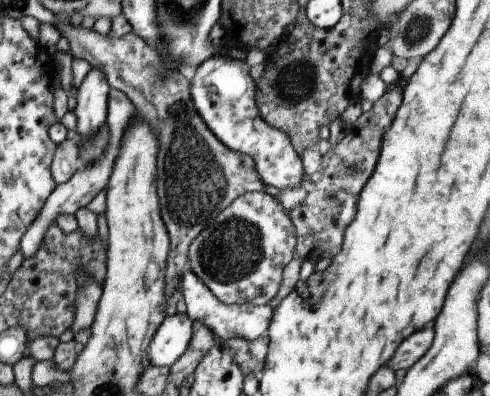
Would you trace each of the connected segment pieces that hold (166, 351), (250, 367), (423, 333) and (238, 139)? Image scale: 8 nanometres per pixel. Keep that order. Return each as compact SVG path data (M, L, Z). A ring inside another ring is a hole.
M186 313L167 316L148 346L150 365L171 367L186 352L192 334L194 322Z
M265 333L256 340L244 340L244 338L230 338L225 345L234 353L234 360L243 376L254 374L259 377L264 370L265 358L268 352L270 340Z
M424 328L424 330L414 332L412 336L408 336L400 344L400 348L396 350L396 354L388 362L388 366L392 370L398 370L398 368L407 370L411 366L414 366L428 352L430 346L432 346L434 335L435 330L432 330L432 328Z
M225 55L211 56L189 73L189 81L194 106L204 124L224 146L250 155L264 184L285 189L294 188L302 182L301 156L294 150L289 136L260 118L255 101L256 83L250 77L250 66L245 60Z

